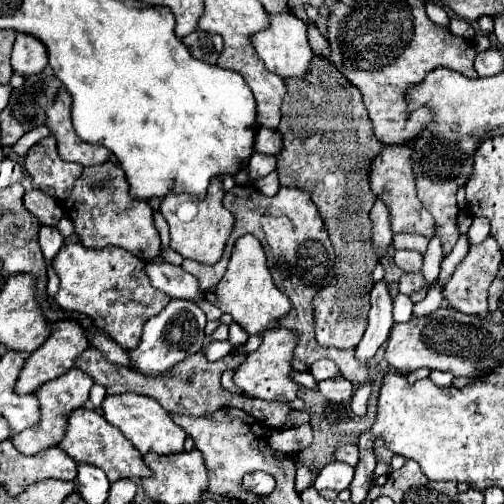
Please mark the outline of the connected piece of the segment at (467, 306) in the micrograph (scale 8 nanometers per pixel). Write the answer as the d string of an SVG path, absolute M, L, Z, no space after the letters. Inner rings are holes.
M488 237L480 245L472 245L468 255L462 259L462 263L452 273L452 277L442 285L442 293L444 293L446 303L460 313L484 315L488 309L488 287L492 285L494 277L498 275L498 269L502 263L500 257L502 257L502 251L498 251L498 243L494 243L492 237Z

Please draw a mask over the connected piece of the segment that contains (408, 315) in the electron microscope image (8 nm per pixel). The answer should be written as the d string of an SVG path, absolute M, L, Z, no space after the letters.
M398 295L394 299L394 321L396 323L408 323L412 319L412 301L406 295Z

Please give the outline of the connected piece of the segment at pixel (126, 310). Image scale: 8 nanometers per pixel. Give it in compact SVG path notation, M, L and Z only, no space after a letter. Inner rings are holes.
M82 243L64 245L54 257L54 269L60 277L60 289L54 301L64 311L88 315L98 329L102 329L126 351L132 351L138 345L144 323L170 303L166 293L152 287L146 273L146 261L118 247L88 249Z

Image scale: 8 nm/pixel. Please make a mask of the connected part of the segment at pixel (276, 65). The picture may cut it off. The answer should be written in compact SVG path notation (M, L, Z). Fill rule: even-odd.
M270 15L270 27L262 33L252 37L252 45L258 57L264 61L266 69L280 75L282 79L304 79L310 63L312 63L312 49L308 41L308 27L296 15Z

